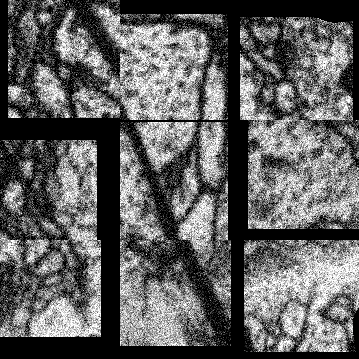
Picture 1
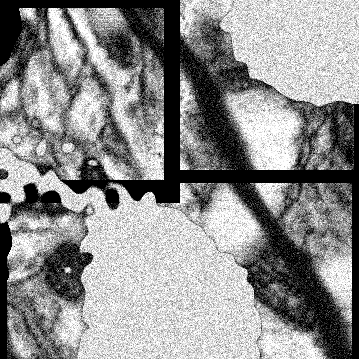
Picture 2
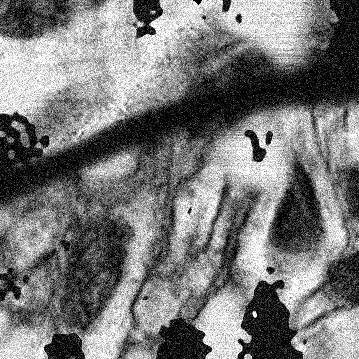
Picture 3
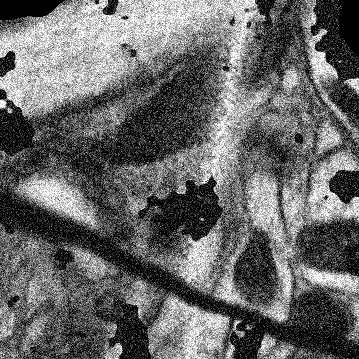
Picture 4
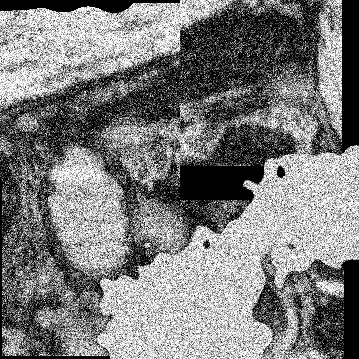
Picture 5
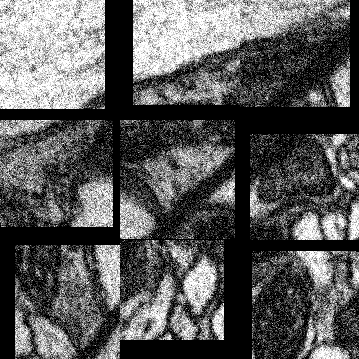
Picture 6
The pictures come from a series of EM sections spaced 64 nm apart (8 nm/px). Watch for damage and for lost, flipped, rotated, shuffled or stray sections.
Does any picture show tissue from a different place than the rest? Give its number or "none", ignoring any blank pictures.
1

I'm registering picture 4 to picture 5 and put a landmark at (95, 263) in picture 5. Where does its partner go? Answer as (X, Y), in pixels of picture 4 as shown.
(91, 267)

